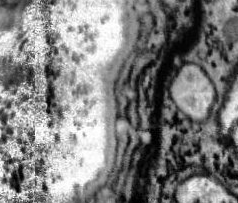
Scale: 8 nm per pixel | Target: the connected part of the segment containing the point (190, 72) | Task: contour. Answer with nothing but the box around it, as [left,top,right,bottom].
[169,63,217,123]

